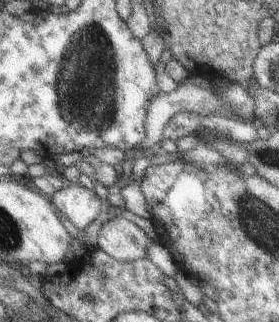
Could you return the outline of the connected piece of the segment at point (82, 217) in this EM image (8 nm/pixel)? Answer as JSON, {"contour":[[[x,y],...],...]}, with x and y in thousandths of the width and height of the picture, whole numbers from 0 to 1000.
{"contour":[[[262,568],[183,615],[219,668],[287,714],[305,714],[373,649],[355,606],[290,568]]]}

